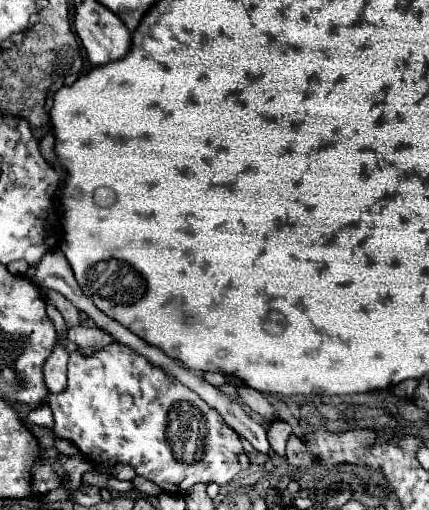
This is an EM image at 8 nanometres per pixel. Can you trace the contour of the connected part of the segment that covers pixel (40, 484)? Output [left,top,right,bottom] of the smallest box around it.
[31,461,61,493]

